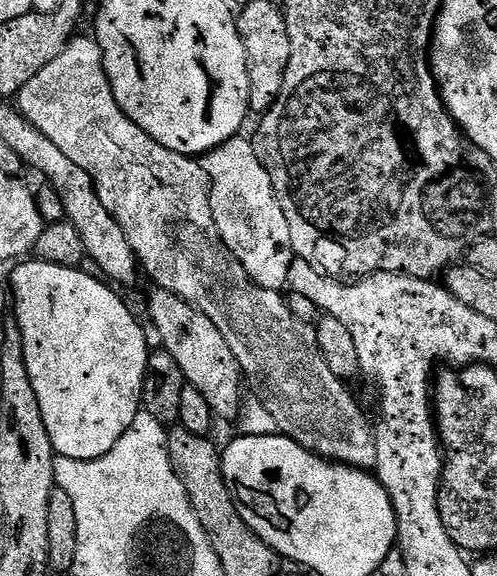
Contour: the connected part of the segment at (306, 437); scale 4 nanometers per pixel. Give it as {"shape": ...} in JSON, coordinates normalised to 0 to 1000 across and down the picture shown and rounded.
{"shape":[[[149,63],[105,109],[40,155],[36,175],[36,188],[54,210],[85,227],[133,276],[183,304],[205,359],[213,359],[237,394],[254,401],[276,455],[296,479],[298,474],[306,479],[304,493],[374,519],[374,526],[406,540],[406,547],[455,582],[455,595],[463,595],[463,609],[471,609],[471,623],[479,623],[493,656],[523,674],[531,710],[551,720],[557,747],[654,800],[755,816],[761,776],[751,733],[740,733],[738,720],[708,691],[700,677],[706,674],[672,651],[656,623],[648,623],[634,563],[626,556],[610,557],[614,552],[581,533],[579,516],[565,503],[513,495],[495,464],[459,434],[431,387],[419,344],[421,318],[400,278],[326,255],[326,248],[302,241],[302,234],[237,186],[213,130],[205,82],[191,63]]]}

